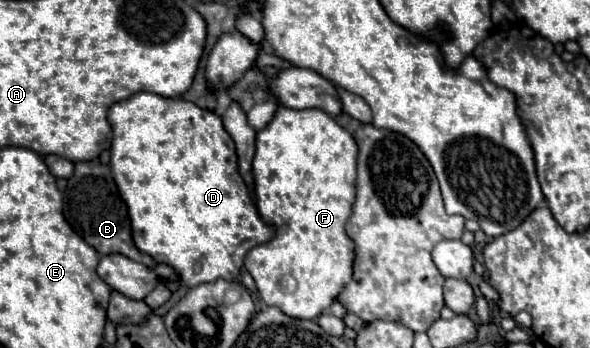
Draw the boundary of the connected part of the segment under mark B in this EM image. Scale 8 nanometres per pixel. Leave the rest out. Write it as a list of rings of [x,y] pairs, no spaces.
[[[99,159],[75,163],[75,173],[69,177],[67,189],[63,191],[63,213],[67,223],[75,229],[75,233],[91,247],[95,247],[97,253],[101,255],[121,253],[133,261],[145,263],[147,267],[155,267],[155,261],[149,255],[143,255],[133,245],[127,207],[119,197],[109,165],[103,165]]]

